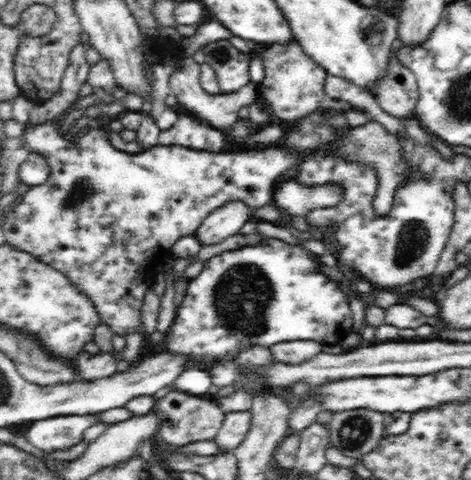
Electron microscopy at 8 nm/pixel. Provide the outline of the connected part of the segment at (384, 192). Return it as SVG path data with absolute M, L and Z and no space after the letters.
M371 120L364 126L358 126L354 131L349 131L349 136L342 146L342 153L352 159L374 163L378 167L378 189L373 200L373 209L380 216L388 214L395 200L395 190L402 184L406 184L406 180L410 178L410 170L406 167L405 159L402 159L398 138L386 131L378 122Z

